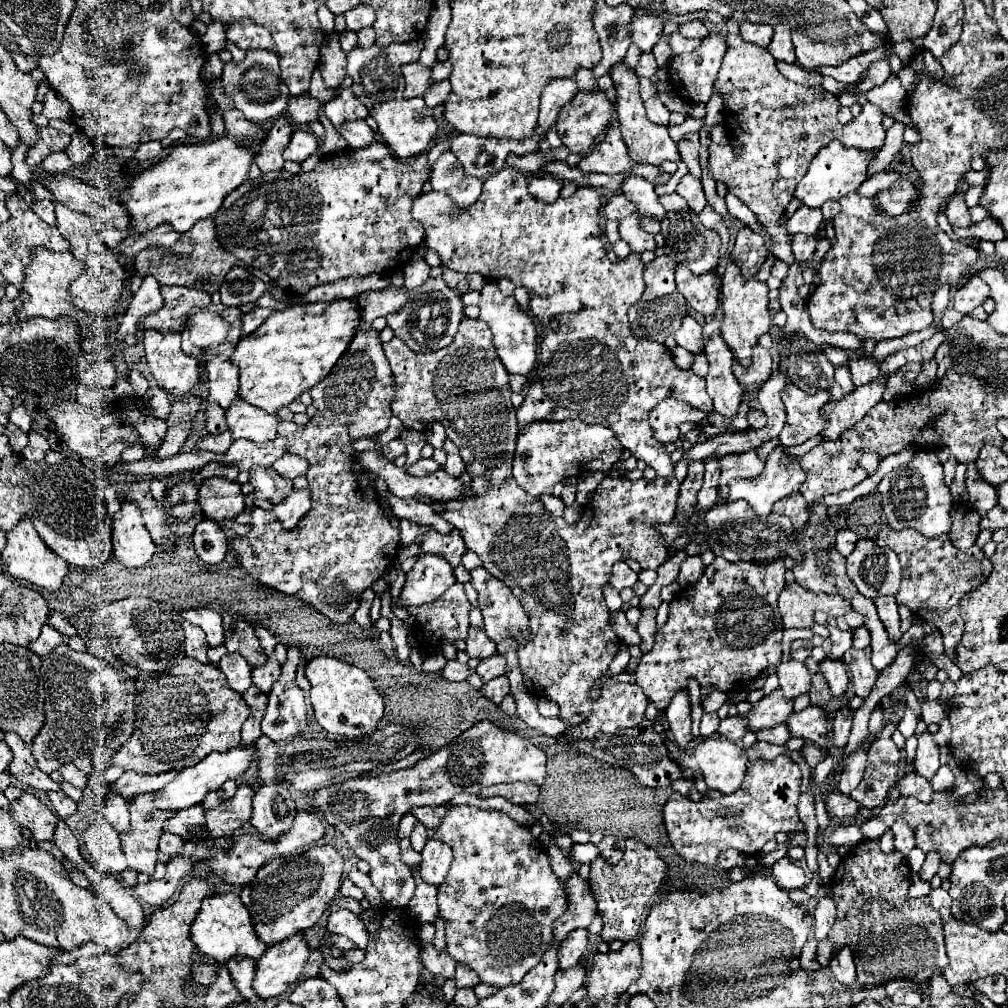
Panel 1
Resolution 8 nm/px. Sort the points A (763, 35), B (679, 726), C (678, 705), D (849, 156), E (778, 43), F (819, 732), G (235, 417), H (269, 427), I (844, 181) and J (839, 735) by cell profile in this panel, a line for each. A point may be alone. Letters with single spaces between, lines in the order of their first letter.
A
B C
D I
E
F
G H
J

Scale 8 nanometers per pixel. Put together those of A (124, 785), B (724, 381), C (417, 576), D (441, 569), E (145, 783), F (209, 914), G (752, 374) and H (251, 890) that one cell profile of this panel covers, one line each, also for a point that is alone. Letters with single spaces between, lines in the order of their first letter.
A E
B
C D
F
G
H

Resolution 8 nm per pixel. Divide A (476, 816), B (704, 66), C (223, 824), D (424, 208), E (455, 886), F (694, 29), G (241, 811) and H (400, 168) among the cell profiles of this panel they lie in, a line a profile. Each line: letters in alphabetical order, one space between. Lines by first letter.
A E
B
C G
D
F
H

